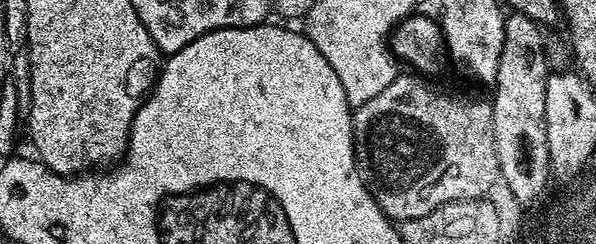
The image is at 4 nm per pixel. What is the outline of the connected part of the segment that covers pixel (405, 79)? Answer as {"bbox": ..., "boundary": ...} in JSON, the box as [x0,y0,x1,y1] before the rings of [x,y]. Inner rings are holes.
{"bbox":[352,74,499,222],"boundary":[[[399,74],[396,76],[393,82],[381,94],[375,96],[373,101],[365,102],[363,105],[359,105],[352,109],[353,114],[353,153],[357,159],[357,172],[361,175],[361,181],[365,183],[365,187],[372,191],[373,197],[377,199],[377,204],[383,211],[385,215],[389,217],[390,220],[394,222],[400,222],[403,220],[414,220],[415,218],[423,218],[423,214],[431,214],[431,210],[435,210],[439,206],[444,204],[450,204],[456,200],[475,200],[486,195],[485,191],[492,186],[493,183],[498,183],[499,180],[499,169],[497,167],[497,151],[493,145],[493,105],[488,99],[476,100],[473,96],[456,96],[453,92],[444,92],[441,88],[436,88],[436,83],[430,82],[424,75],[420,74],[410,74],[411,76],[405,76],[405,74]]]}

